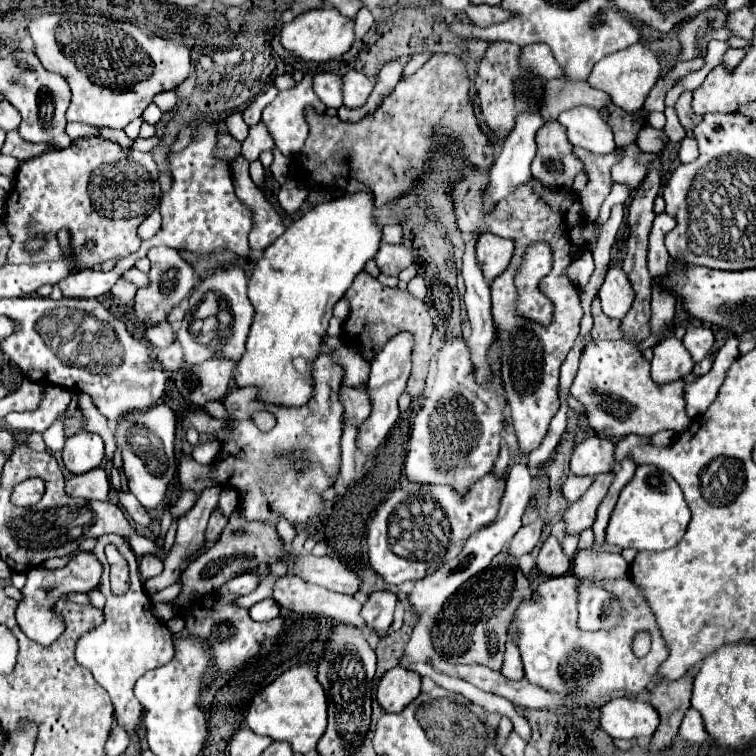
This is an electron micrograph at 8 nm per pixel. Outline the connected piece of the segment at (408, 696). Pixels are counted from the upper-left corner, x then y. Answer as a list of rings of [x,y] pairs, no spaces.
[[[396,666],[380,678],[376,698],[384,712],[402,712],[418,694],[420,674]]]

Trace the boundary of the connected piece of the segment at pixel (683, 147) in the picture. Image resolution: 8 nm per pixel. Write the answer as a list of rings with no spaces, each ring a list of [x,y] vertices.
[[[686,136],[682,142],[680,142],[680,150],[678,150],[678,158],[682,164],[688,164],[692,160],[698,158],[698,146],[696,146],[696,140]]]

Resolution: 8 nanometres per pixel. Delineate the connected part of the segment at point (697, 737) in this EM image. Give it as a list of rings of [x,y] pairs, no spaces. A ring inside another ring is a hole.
[[[690,708],[682,720],[682,726],[680,726],[680,738],[682,740],[688,740],[692,744],[702,744],[708,734],[704,732],[704,724],[702,724],[702,716],[698,710]]]

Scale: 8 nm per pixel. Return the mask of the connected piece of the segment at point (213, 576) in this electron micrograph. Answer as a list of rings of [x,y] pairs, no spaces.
[[[232,512],[232,516],[228,518],[228,526],[220,534],[220,538],[210,548],[206,548],[206,552],[196,556],[182,572],[182,592],[174,600],[174,606],[176,610],[182,610],[196,598],[216,592],[216,588],[226,584],[232,576],[256,570],[260,564],[272,564],[276,560],[286,560],[286,546],[280,540],[276,528],[272,528],[272,524],[248,522],[244,520],[244,516],[240,516],[240,512]]]

